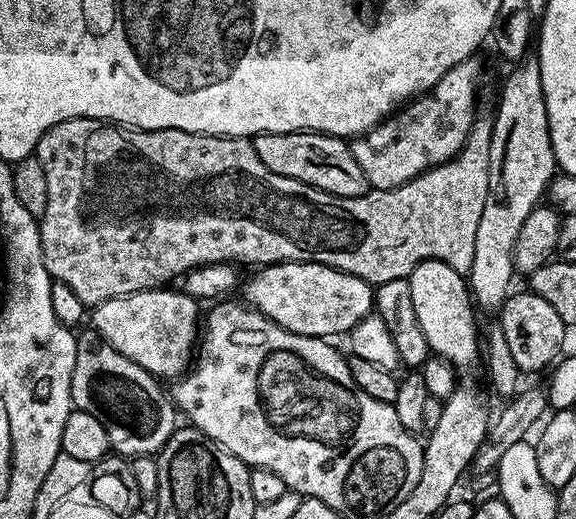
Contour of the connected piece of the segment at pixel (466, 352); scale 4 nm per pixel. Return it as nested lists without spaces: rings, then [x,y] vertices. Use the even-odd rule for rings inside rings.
[[[427,260],[416,266],[409,273],[408,279],[411,284],[411,300],[415,304],[415,316],[419,316],[419,324],[423,328],[423,336],[427,336],[430,351],[455,368],[473,366],[476,362],[478,365],[479,330],[477,334],[477,318],[473,315],[475,302],[470,295],[466,275],[455,272],[455,268],[439,260]]]

